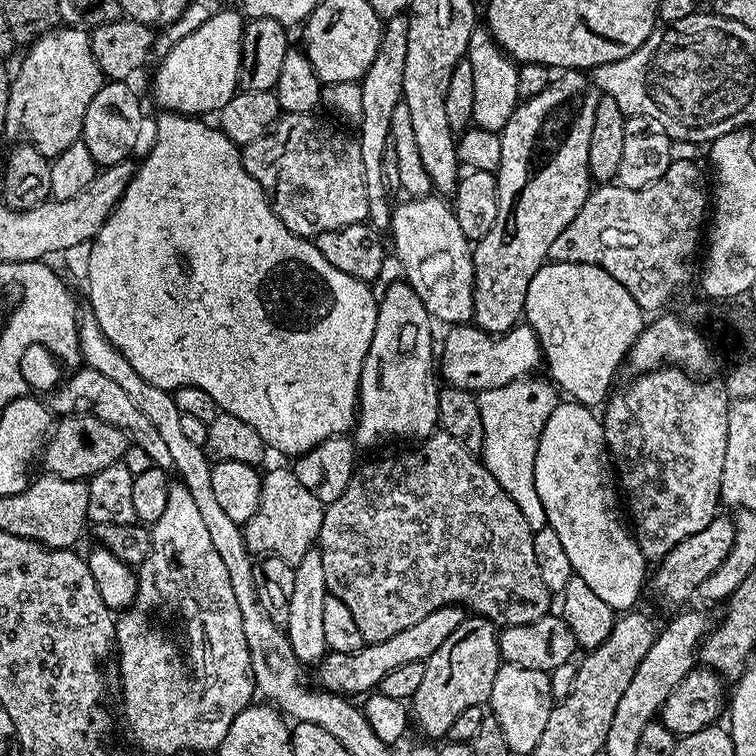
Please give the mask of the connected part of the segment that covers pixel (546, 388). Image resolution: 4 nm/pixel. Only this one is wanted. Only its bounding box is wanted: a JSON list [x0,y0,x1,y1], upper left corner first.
[477,377,560,532]

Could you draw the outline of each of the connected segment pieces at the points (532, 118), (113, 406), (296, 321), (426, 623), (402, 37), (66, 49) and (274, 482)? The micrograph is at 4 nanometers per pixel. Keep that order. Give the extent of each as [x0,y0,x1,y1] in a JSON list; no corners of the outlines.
[[472,70,602,334],[56,366,174,473],[86,112,378,458],[317,604,466,696],[358,15,408,230],[2,26,106,158],[242,467,325,566]]

